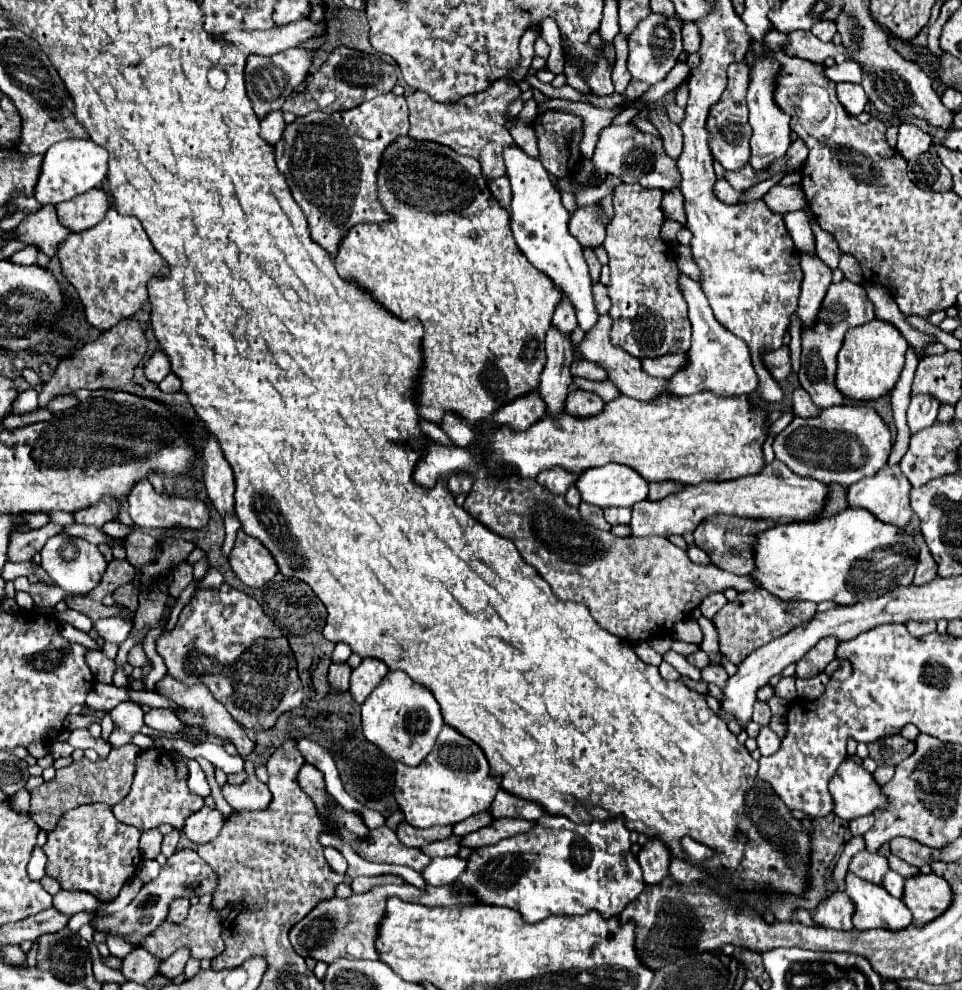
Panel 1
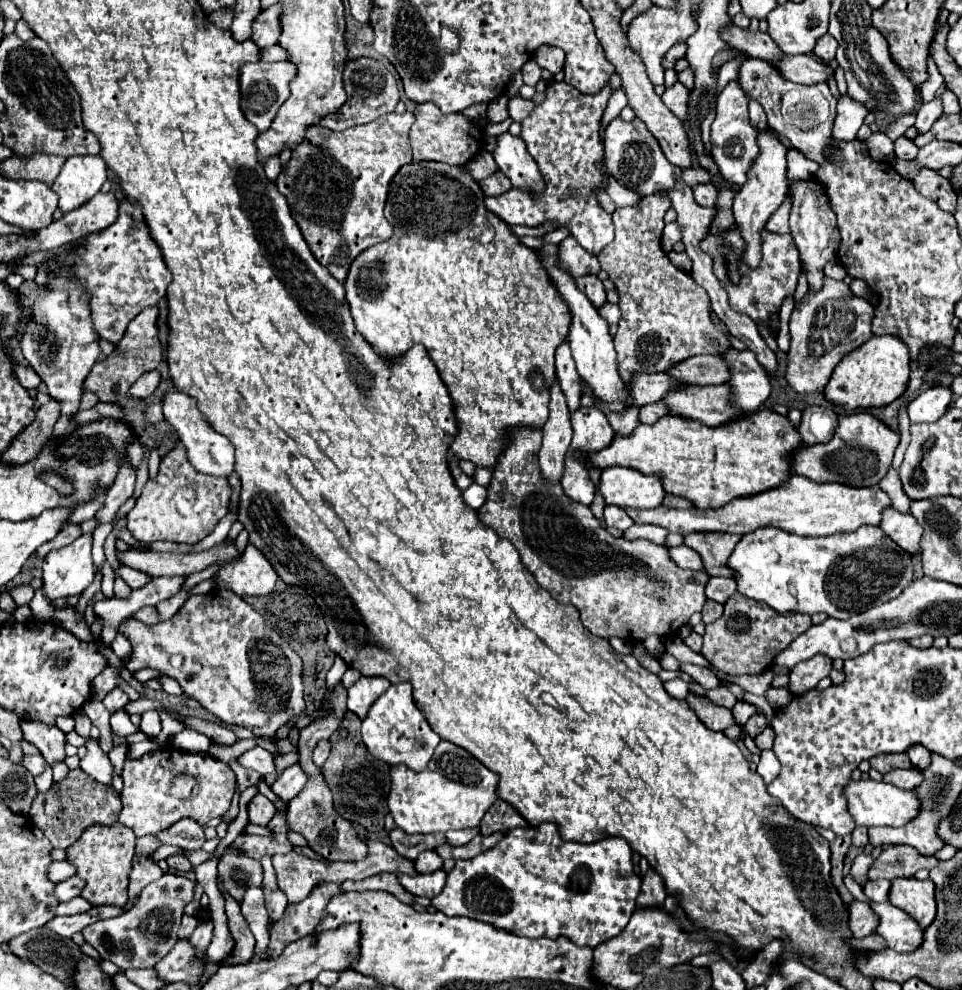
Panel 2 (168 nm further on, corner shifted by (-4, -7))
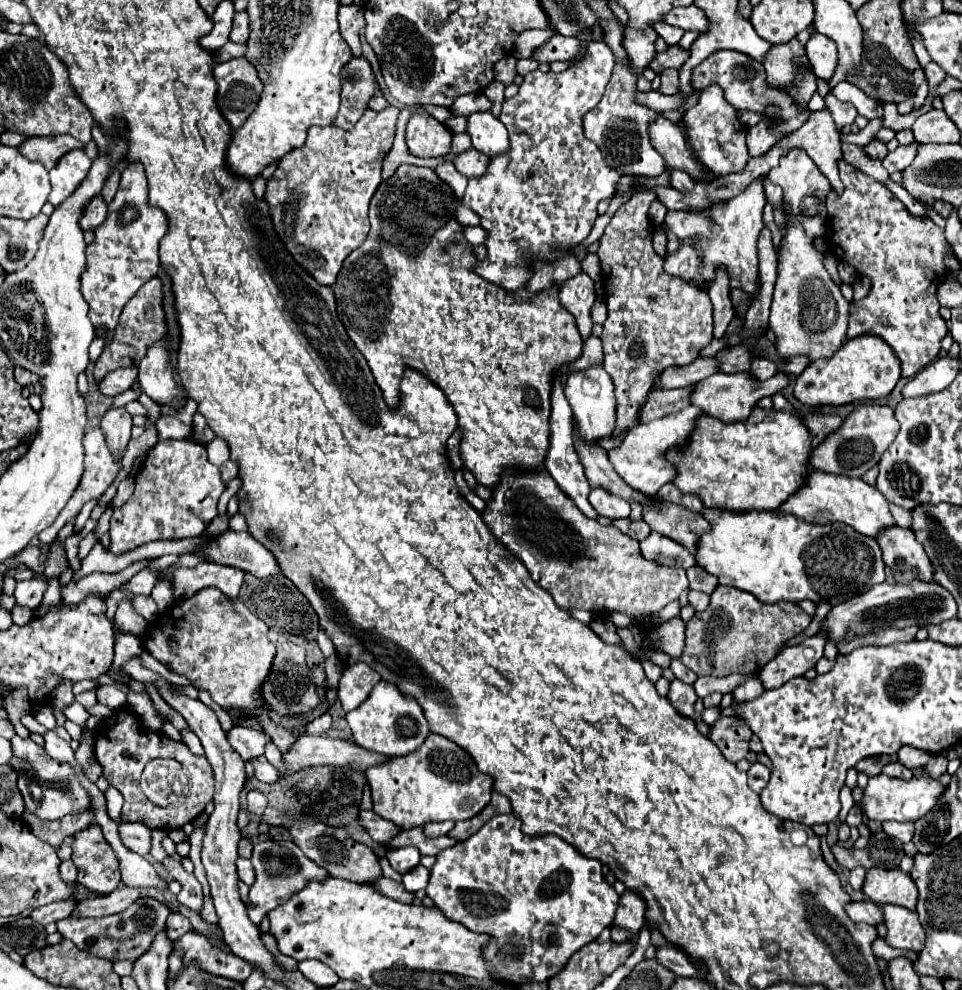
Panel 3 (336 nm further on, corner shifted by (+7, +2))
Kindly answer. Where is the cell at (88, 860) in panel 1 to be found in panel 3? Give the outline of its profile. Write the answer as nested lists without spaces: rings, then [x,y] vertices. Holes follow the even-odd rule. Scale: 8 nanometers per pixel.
[[[91,825],[75,835],[71,859],[77,865],[79,885],[99,895],[117,889],[121,881],[119,859],[103,839],[99,825]]]

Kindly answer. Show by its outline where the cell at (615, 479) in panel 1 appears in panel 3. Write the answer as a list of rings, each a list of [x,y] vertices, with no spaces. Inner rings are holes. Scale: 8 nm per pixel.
[[[689,405],[689,407],[685,407],[673,415],[655,419],[651,423],[641,423],[641,425],[637,425],[637,429],[631,429],[625,435],[621,447],[609,451],[609,461],[617,469],[617,475],[635,491],[641,491],[645,495],[657,495],[657,491],[665,483],[671,483],[677,475],[675,465],[671,461],[667,461],[665,453],[669,449],[677,449],[689,441],[689,435],[693,433],[697,419],[701,415],[703,415],[703,409]]]

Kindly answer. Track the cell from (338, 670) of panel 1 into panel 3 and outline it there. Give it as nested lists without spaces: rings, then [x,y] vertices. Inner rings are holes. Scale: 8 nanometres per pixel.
[[[307,823],[303,827],[297,827],[297,825],[289,827],[289,833],[293,837],[293,843],[305,853],[305,857],[315,861],[319,867],[323,867],[333,877],[351,879],[355,883],[375,885],[383,875],[381,867],[379,867],[379,859],[373,853],[373,849],[353,841],[345,829],[329,827],[325,823]]]

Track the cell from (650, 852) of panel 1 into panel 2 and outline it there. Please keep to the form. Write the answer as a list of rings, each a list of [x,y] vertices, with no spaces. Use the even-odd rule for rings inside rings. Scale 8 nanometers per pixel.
[[[648,868],[648,872],[642,878],[642,890],[640,890],[640,898],[636,898],[636,906],[662,906],[666,900],[668,892],[664,888],[664,880],[662,876]]]

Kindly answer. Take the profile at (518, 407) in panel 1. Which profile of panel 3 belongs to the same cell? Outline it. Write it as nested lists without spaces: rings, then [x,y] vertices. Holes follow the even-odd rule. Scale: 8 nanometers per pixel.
[[[507,469],[505,475],[501,475],[499,487],[493,489],[493,497],[487,503],[487,509],[483,513],[483,521],[489,525],[491,533],[497,541],[501,541],[515,557],[523,561],[527,567],[531,579],[543,587],[553,601],[561,609],[585,609],[589,613],[595,611],[619,611],[629,617],[641,617],[641,615],[653,615],[661,611],[667,603],[679,599],[683,591],[689,591],[685,569],[677,567],[663,567],[653,565],[653,561],[641,559],[639,543],[631,539],[629,535],[621,533],[613,525],[599,525],[593,519],[587,519],[561,489],[557,489],[557,483],[549,477],[545,469],[521,473]]]

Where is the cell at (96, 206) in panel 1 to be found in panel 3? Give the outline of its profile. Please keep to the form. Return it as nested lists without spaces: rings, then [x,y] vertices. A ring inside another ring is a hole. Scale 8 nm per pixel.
[[[95,197],[91,201],[91,205],[85,207],[83,211],[83,217],[81,217],[81,229],[83,231],[94,230],[105,221],[107,217],[107,205],[101,197]]]

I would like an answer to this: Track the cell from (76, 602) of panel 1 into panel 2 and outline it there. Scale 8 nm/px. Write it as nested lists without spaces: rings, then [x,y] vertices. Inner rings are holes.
[[[214,589],[209,594],[192,594],[186,604],[166,622],[156,626],[142,624],[136,618],[120,622],[122,632],[132,642],[132,656],[126,664],[130,672],[154,668],[174,678],[186,696],[196,698],[216,718],[252,730],[256,736],[274,736],[274,732],[288,724],[292,718],[304,714],[304,686],[302,686],[302,660],[290,650],[284,638],[266,626],[264,618],[232,590]]]

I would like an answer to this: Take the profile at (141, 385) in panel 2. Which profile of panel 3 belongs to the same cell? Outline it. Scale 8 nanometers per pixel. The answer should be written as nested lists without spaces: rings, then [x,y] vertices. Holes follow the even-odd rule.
[[[129,367],[129,369],[117,369],[117,371],[111,371],[107,373],[107,377],[103,381],[99,381],[99,391],[103,395],[109,395],[109,397],[115,397],[127,389],[133,387],[137,379],[137,367]]]

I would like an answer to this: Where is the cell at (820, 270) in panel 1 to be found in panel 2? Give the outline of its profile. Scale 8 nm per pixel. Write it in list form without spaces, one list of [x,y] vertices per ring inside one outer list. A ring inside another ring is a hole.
[[[794,182],[790,186],[790,196],[794,202],[792,214],[790,214],[790,234],[796,242],[796,248],[800,252],[800,262],[802,262],[802,272],[808,278],[808,286],[812,292],[818,292],[822,288],[822,282],[826,278],[824,266],[836,256],[838,246],[840,246],[840,234],[836,230],[836,216],[832,208],[828,206],[828,196],[820,192],[820,184],[816,182]]]

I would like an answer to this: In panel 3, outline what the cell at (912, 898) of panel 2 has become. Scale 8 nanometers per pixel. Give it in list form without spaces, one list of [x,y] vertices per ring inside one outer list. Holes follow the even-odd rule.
[[[873,867],[865,873],[865,883],[861,887],[865,897],[871,901],[885,905],[901,905],[911,911],[915,911],[917,905],[917,887],[913,885],[913,879],[903,873],[901,869],[885,869],[885,867]]]

